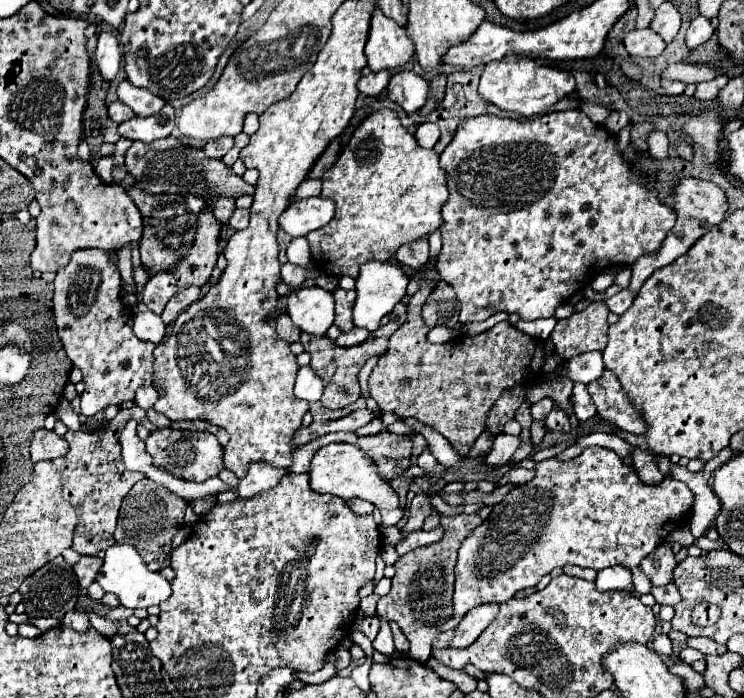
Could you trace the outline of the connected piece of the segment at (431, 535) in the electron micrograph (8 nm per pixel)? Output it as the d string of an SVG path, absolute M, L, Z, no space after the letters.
M435 528L431 532L425 532L425 530L417 530L417 532L411 532L407 538L403 538L399 544L397 544L397 552L399 556L415 550L415 548L421 548L421 546L429 546L433 544L435 540L441 538L441 528Z

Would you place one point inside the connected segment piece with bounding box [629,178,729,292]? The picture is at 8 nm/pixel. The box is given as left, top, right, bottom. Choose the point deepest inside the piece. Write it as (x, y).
(700, 205)

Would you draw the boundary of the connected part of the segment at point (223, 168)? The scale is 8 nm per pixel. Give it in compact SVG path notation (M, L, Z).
M167 136L155 140L151 144L133 142L133 146L125 154L125 166L129 174L135 178L135 186L145 190L147 194L195 194L205 202L217 198L239 198L239 196L253 196L255 186L247 184L243 178L233 174L233 170L223 160L207 158L203 148L185 146L179 138Z

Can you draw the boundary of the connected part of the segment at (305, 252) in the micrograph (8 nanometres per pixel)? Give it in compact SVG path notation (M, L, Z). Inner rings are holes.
M293 238L289 248L287 248L287 258L289 262L295 262L297 266L309 270L313 260L311 260L311 250L309 250L309 244L305 238Z

